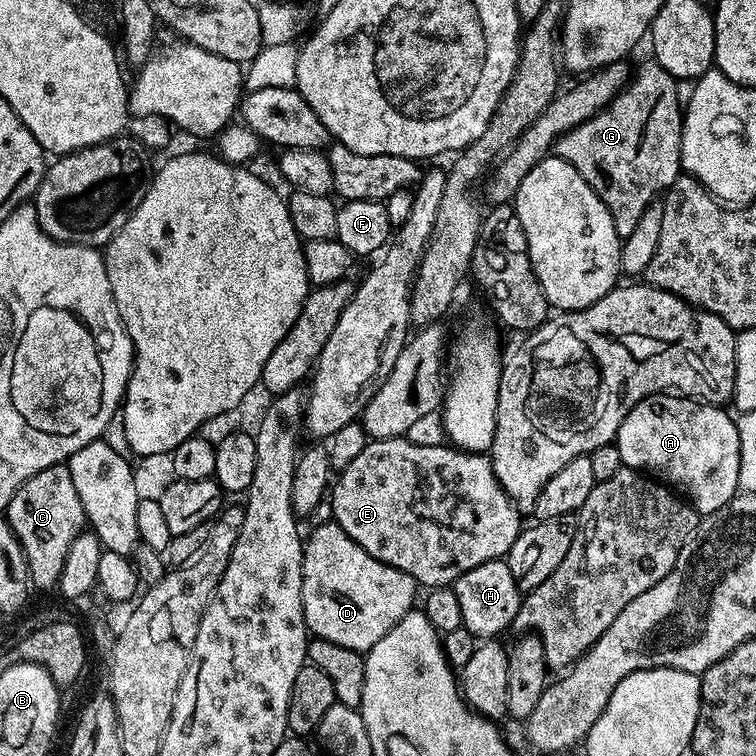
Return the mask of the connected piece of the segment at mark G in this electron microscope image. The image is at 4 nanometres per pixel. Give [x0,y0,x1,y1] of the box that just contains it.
[555,58,685,238]

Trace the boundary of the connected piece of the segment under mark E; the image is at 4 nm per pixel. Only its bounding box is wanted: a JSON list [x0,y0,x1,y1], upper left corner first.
[331,438,522,589]

